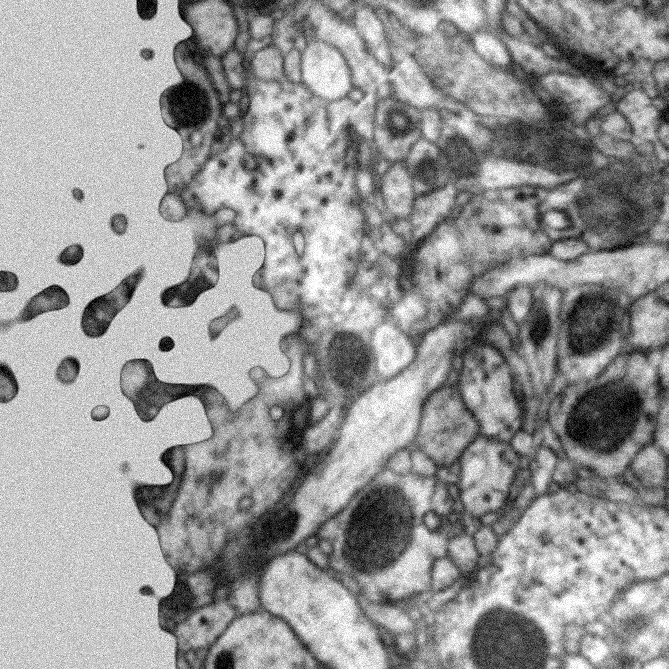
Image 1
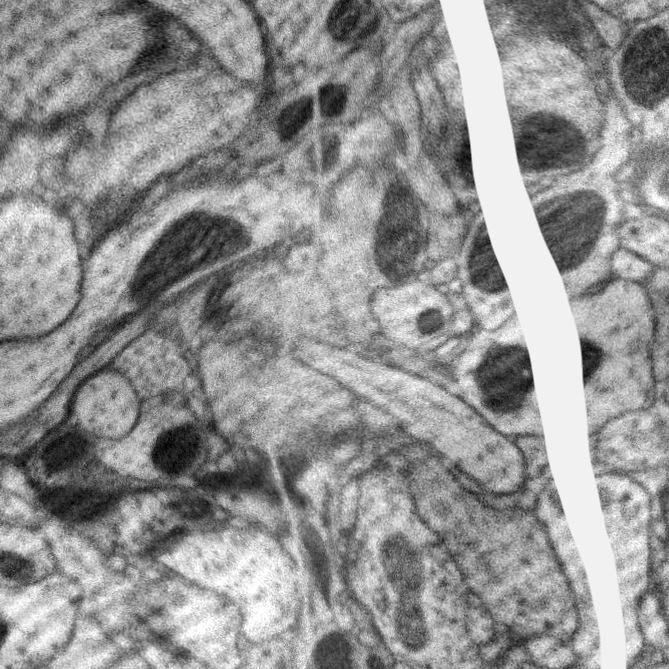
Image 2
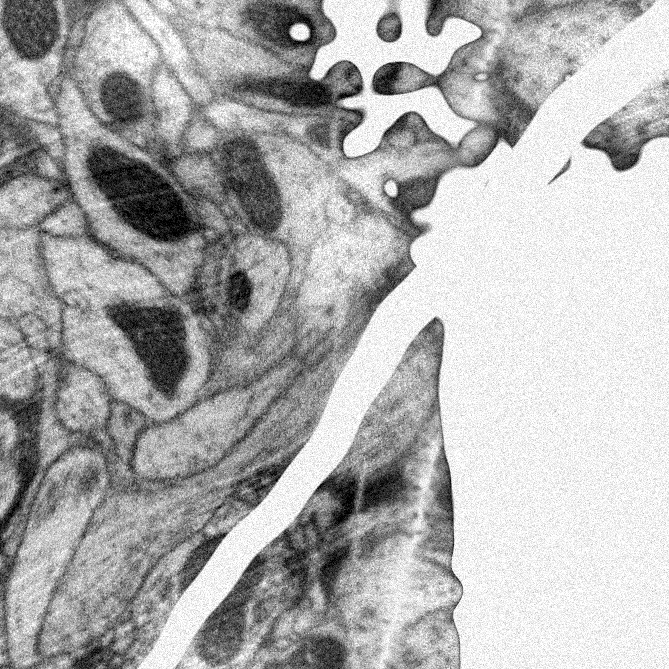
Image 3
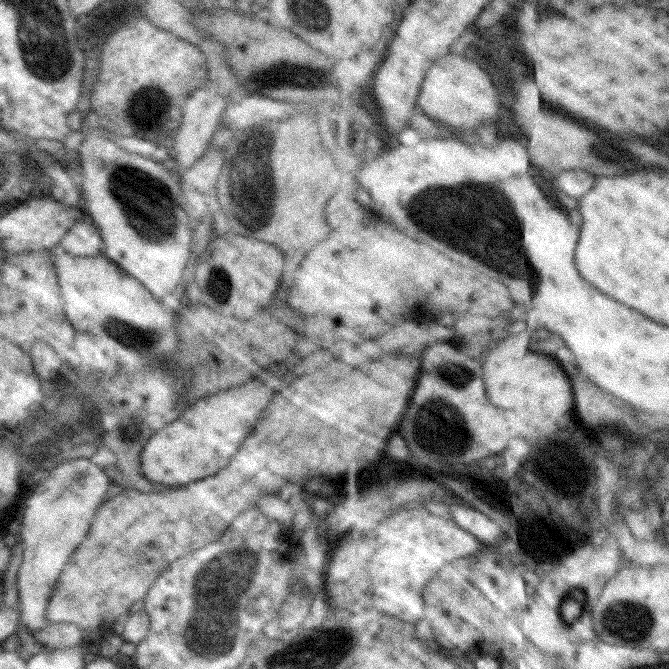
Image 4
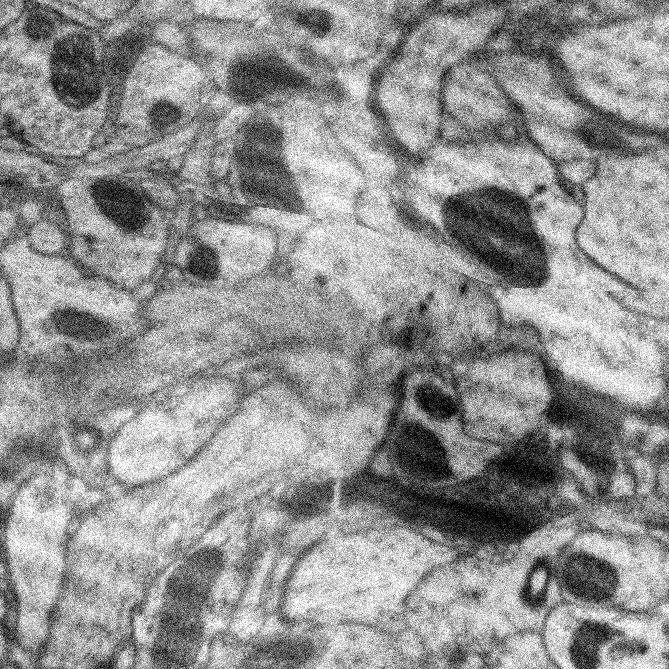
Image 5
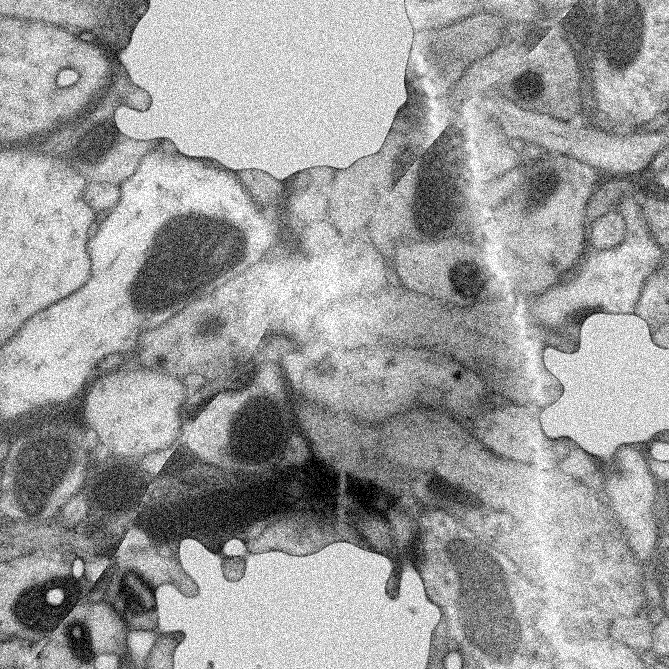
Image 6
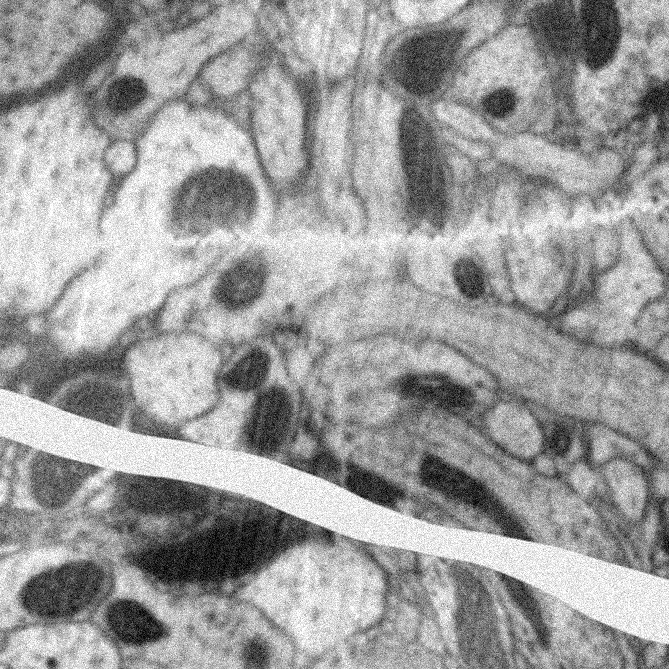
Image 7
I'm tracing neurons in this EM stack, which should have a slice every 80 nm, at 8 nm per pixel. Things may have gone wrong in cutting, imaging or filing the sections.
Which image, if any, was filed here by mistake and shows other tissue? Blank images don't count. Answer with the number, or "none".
1

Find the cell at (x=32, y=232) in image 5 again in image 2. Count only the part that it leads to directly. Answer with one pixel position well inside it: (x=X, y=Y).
(x=627, y=264)

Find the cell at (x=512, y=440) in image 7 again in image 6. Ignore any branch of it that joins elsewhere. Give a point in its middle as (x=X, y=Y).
(x=513, y=432)

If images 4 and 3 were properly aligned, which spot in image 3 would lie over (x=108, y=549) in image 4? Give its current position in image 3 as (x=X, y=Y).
(x=94, y=564)

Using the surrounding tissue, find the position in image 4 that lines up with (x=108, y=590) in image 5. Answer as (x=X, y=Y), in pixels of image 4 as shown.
(x=119, y=558)

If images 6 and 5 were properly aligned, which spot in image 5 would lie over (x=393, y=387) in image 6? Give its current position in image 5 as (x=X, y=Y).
(x=295, y=379)

